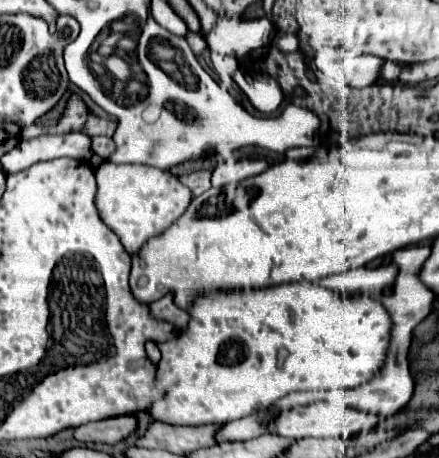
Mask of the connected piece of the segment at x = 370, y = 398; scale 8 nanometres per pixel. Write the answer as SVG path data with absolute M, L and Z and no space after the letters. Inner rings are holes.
M392 317L392 345L388 347L388 359L384 363L384 367L380 367L380 371L376 373L374 379L370 379L368 383L362 383L360 387L348 389L344 403L348 407L360 409L364 413L372 413L378 417L392 417L396 411L400 411L414 395L414 377L412 371L408 367L408 349L410 349L410 341L412 341L412 323L408 321L396 321L396 317Z

